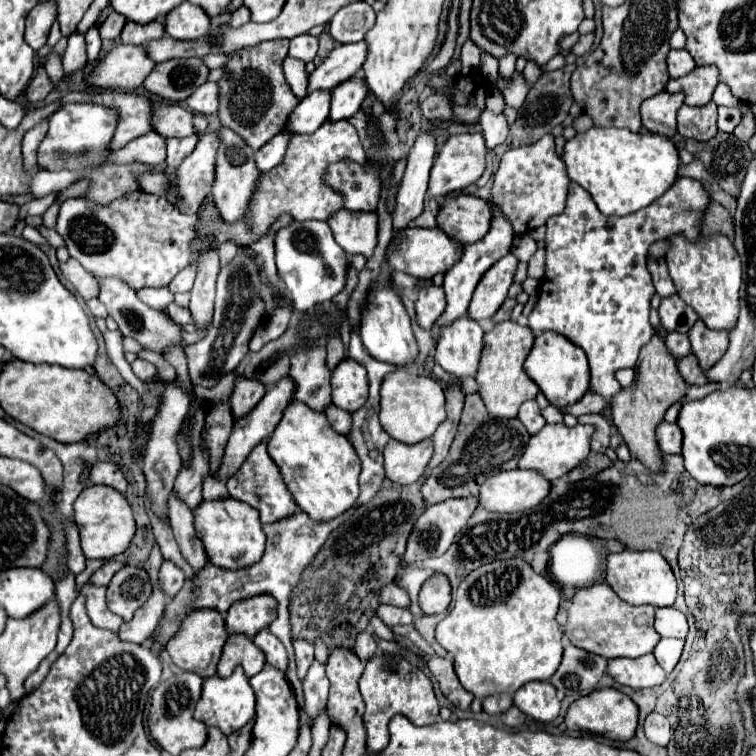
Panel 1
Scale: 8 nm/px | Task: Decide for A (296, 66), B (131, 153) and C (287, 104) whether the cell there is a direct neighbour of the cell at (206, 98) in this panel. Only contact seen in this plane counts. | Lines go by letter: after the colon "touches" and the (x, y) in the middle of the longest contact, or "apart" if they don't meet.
A: apart
B: apart
C: touches (218, 99)

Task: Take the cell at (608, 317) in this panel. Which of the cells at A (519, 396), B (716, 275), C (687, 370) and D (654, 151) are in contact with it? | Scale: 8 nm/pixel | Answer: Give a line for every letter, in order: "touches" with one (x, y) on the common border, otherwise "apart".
A: touches (530, 328)
B: touches (685, 236)
C: apart
D: touches (598, 208)

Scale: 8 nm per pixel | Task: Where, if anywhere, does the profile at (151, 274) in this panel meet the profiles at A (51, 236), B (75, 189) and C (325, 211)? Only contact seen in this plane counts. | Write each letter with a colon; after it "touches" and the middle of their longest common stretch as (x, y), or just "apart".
A: touches (60, 235)
B: touches (72, 197)
C: touches (193, 239)

